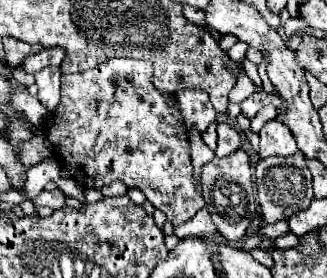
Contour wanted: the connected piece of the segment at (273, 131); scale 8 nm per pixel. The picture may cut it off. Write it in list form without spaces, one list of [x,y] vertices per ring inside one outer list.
[[[272,119],[262,127],[262,131],[260,131],[260,157],[270,157],[270,155],[288,157],[296,151],[298,151],[296,139],[292,139],[292,131],[288,131],[288,127],[284,127],[284,123]]]

